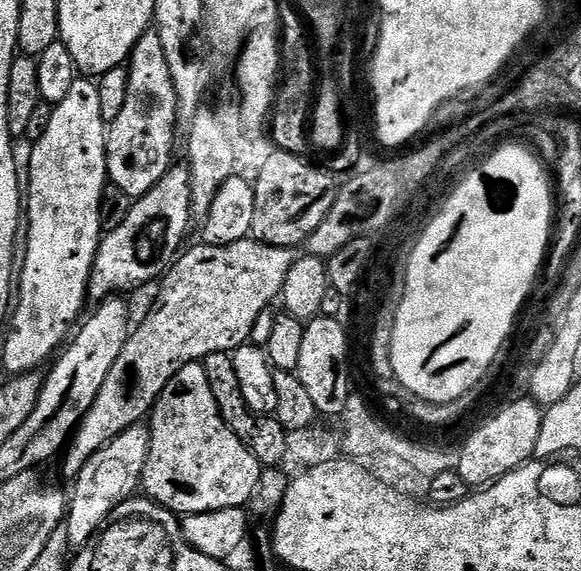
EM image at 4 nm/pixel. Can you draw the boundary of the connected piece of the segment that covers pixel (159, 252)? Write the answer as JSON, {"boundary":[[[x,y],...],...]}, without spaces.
{"boundary":[[[174,165],[150,189],[150,193],[139,196],[133,202],[129,213],[122,219],[117,231],[109,230],[92,273],[92,283],[110,293],[124,293],[131,287],[144,287],[156,278],[167,276],[177,259],[185,250],[184,238],[188,235],[188,226],[192,223],[193,176],[187,166]]]}

